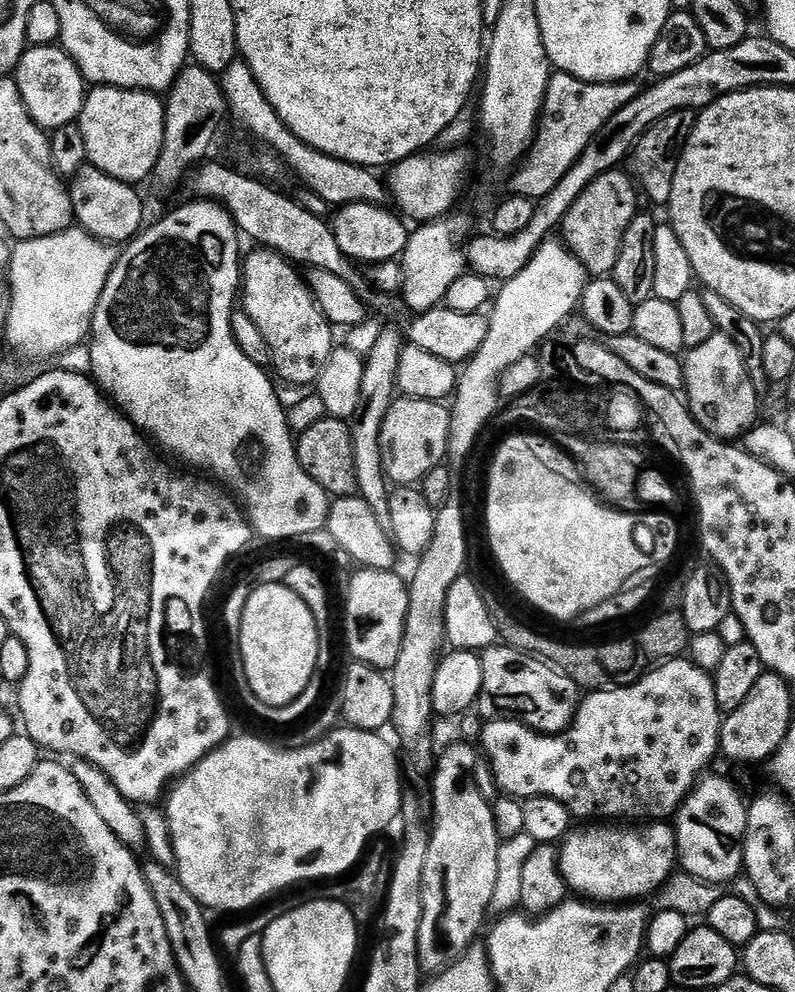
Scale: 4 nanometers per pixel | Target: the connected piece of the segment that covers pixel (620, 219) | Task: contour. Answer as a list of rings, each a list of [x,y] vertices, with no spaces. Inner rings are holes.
[[[627,171],[607,172],[590,182],[578,202],[570,206],[562,225],[562,243],[593,277],[604,278],[615,273],[622,234],[626,234],[626,226],[638,215],[636,192],[638,196],[637,185]]]

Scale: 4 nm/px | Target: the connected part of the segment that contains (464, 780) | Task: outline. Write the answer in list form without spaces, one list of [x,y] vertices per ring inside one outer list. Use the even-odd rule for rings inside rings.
[[[459,742],[452,744],[444,753],[439,753],[434,764],[432,776],[432,824],[430,820],[430,835],[428,837],[428,853],[426,854],[426,870],[424,871],[424,909],[422,910],[422,922],[418,930],[418,950],[420,951],[420,967],[425,973],[435,974],[444,971],[449,964],[460,959],[469,948],[473,947],[476,931],[484,924],[484,915],[489,914],[494,898],[494,890],[498,883],[499,858],[501,838],[495,830],[495,820],[492,814],[492,804],[484,801],[480,788],[476,785],[476,752],[471,743]]]

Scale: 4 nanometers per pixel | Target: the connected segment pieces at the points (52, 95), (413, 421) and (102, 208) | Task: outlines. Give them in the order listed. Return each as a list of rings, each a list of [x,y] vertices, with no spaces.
[[[57,45],[27,47],[14,69],[14,79],[24,105],[41,128],[54,132],[79,119],[84,108],[86,81],[72,57]]]
[[[407,398],[393,400],[390,410],[382,422],[382,438],[380,439],[385,477],[396,486],[419,485],[424,476],[430,474],[430,470],[441,467],[445,463],[444,456],[449,455],[448,435],[451,425],[452,417],[449,409],[443,403],[434,400],[409,400]]]
[[[83,163],[70,177],[68,190],[72,199],[75,223],[85,232],[113,246],[120,246],[131,241],[145,223],[143,222],[144,200],[136,191],[133,185],[122,182],[118,178],[110,178],[110,174],[98,170],[92,164]]]

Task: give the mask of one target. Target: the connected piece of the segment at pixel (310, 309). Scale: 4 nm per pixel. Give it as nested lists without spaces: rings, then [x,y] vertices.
[[[256,251],[260,252],[252,252],[249,256],[247,253],[242,260],[242,310],[250,314],[250,318],[254,318],[254,326],[262,330],[262,338],[266,338],[266,346],[270,346],[271,371],[276,371],[288,384],[315,385],[334,349],[333,325],[328,323],[324,311],[313,298],[311,289],[305,284],[303,277],[296,274],[297,269],[289,261],[278,252]]]

